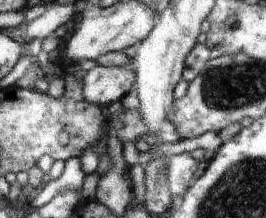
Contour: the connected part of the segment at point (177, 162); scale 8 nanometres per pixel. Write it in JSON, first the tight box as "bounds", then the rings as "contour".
{"bounds":[167,153,199,196],"contour":[[[181,153],[167,158],[167,186],[172,196],[184,195],[196,181],[195,174],[199,170],[197,161],[189,153]]]}

